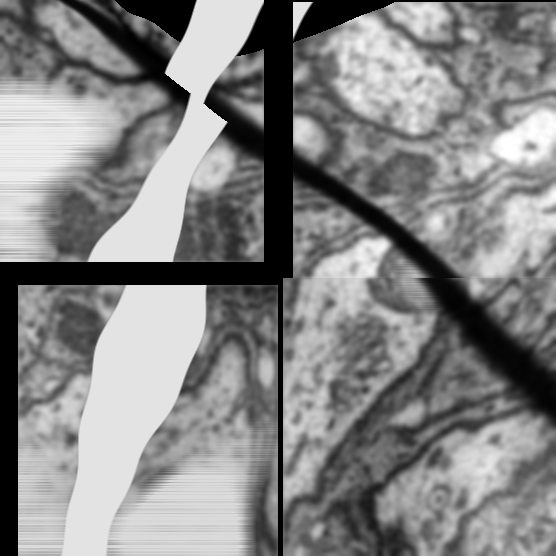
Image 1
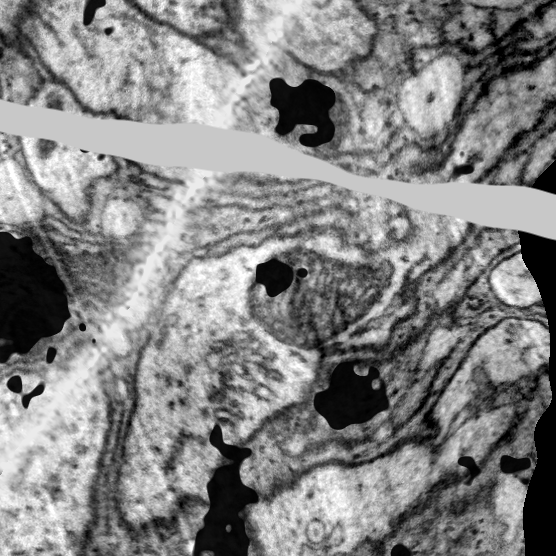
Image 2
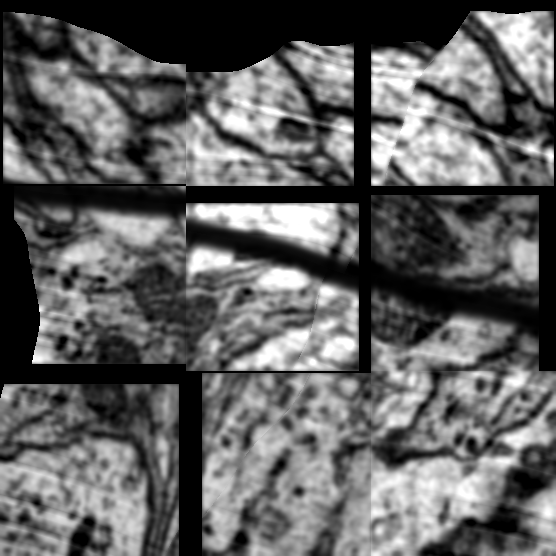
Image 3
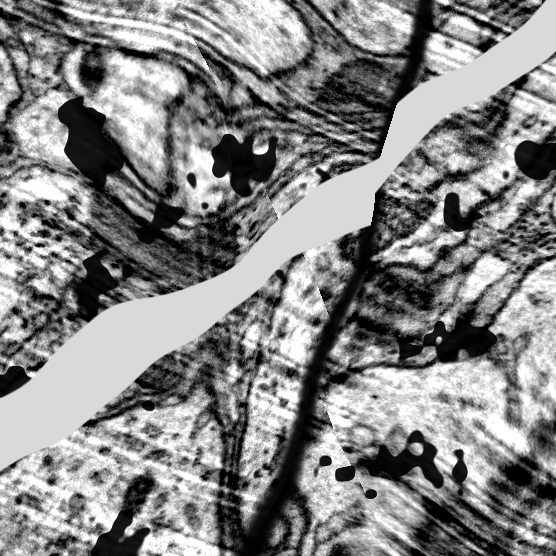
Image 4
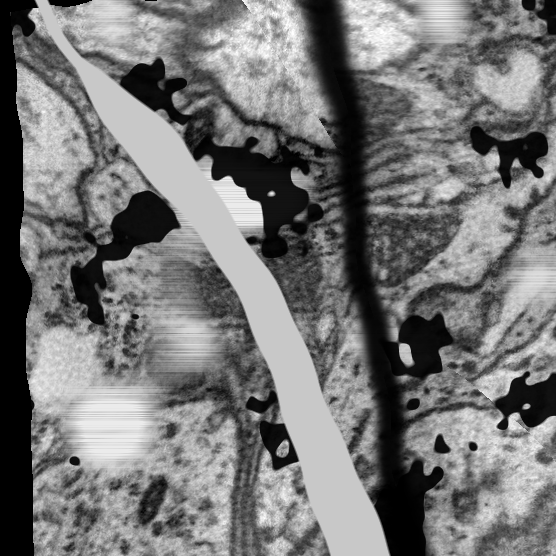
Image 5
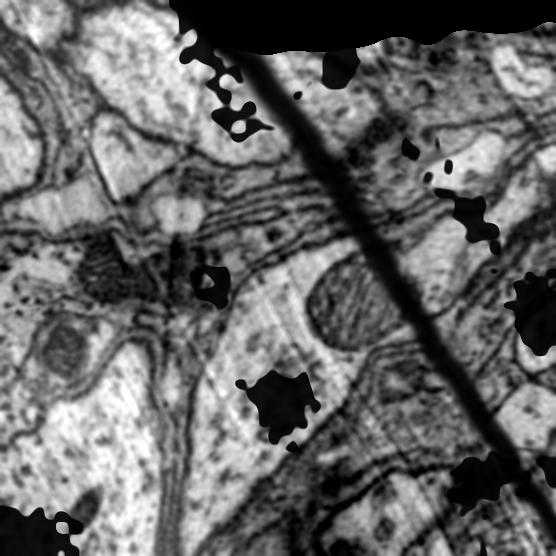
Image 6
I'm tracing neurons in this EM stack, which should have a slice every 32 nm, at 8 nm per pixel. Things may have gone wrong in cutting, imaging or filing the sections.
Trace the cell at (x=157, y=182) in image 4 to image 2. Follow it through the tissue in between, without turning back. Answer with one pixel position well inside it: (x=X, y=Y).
(x=64, y=170)

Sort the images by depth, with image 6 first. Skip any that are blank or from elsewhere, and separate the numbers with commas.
6, 1, 2, 4, 5, 3

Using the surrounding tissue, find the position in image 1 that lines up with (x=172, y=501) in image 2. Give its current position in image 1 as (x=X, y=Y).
(x=288, y=512)

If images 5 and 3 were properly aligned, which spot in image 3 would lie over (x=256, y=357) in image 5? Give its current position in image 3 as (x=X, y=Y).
(x=169, y=390)

